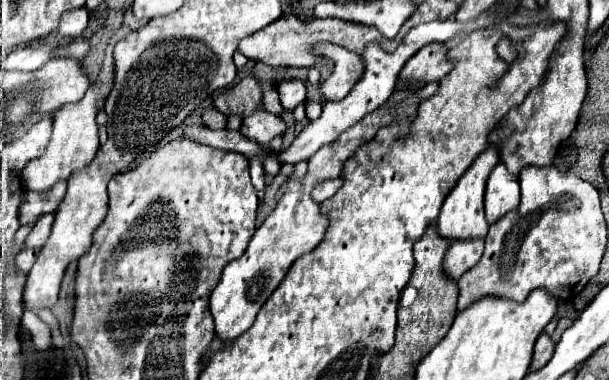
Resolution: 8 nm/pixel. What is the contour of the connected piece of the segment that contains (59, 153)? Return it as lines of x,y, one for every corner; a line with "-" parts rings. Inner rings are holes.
93,81
81,101
71,103
71,105
63,105
61,109
57,109
53,113
53,133
51,133
51,141
47,145
45,155
29,161
25,165
25,169
21,171
23,183
25,183
25,187
29,191
45,191
45,189
51,189
59,179
67,179
73,171
83,169
87,165
87,161
93,161
93,157
95,157
95,153
99,149
99,125
95,121
95,117
97,117
97,97
99,97
99,81

